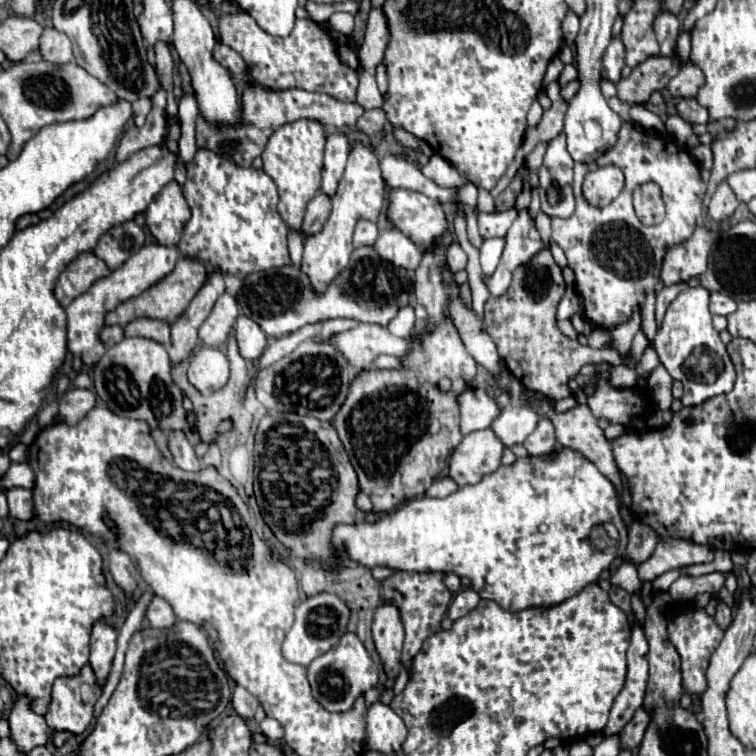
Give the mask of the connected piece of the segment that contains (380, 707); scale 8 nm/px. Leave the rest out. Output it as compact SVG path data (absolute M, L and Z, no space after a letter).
M378 700L368 708L366 734L366 744L370 750L378 750L382 754L398 754L402 752L406 726L388 704Z

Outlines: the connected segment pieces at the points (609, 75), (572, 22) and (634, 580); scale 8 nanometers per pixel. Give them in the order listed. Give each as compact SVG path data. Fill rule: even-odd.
M614 38L604 52L602 78L616 84L620 80L620 70L622 68L624 68L624 44L620 42L620 38Z
M568 10L566 18L562 20L562 32L564 32L564 42L566 42L568 46L572 46L572 44L574 44L578 28L580 28L580 18L578 18L578 16L576 16L576 14L572 12L572 10Z
M626 562L616 570L616 574L610 578L610 582L612 582L614 586L624 588L628 594L634 594L636 590L642 588L642 582L640 582L640 578L638 578L636 566L634 566L634 564L626 564Z

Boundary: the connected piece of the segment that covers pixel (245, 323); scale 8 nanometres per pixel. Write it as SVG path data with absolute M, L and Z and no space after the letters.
M240 314L238 322L236 322L236 340L238 340L240 354L246 360L260 358L264 348L266 348L266 342L268 342L268 338L262 332L262 328L254 320L244 316L244 314Z

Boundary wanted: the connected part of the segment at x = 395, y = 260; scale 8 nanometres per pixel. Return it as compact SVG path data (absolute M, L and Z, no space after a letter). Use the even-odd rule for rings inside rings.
M394 228L380 232L380 236L374 244L374 250L384 260L390 260L392 264L402 266L406 270L416 270L422 260L420 250L402 232L396 232Z

